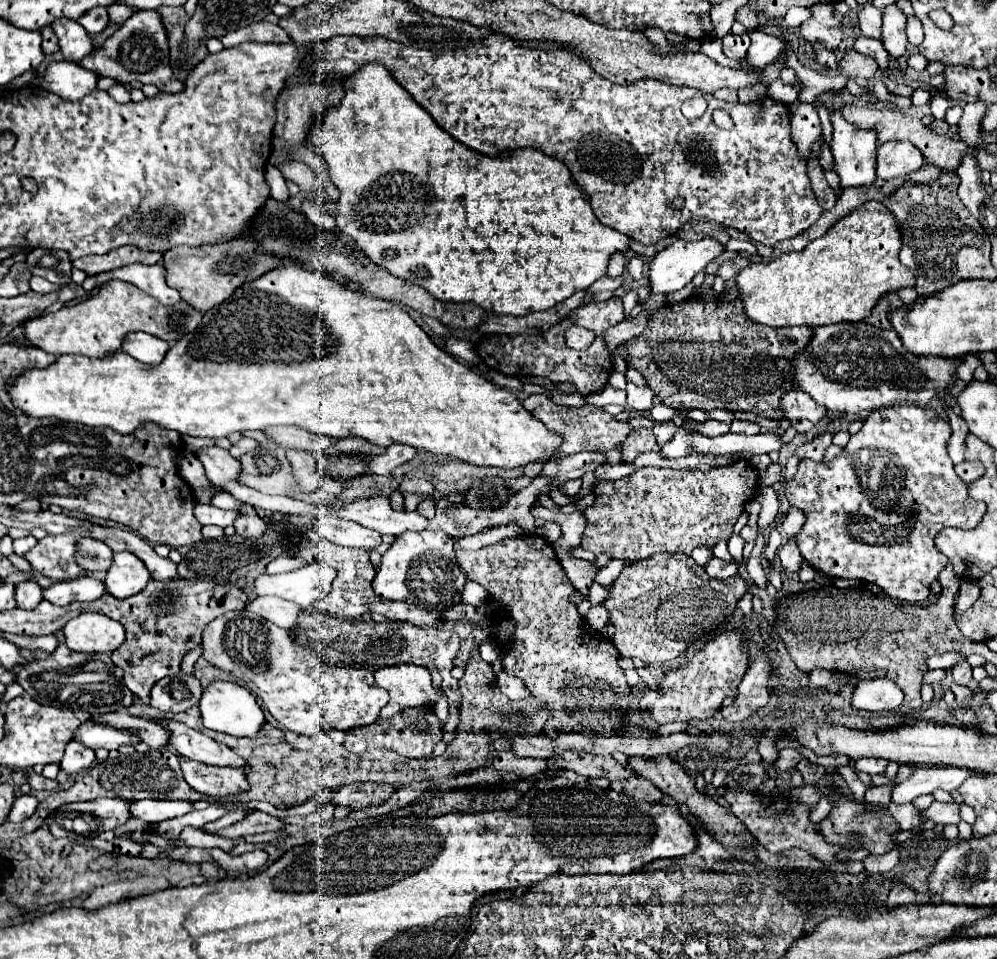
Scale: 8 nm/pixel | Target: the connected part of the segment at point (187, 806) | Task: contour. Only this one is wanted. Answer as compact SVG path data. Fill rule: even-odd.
M133 800L129 804L129 812L135 818L141 818L149 824L163 822L167 818L175 818L191 812L191 802L187 800Z

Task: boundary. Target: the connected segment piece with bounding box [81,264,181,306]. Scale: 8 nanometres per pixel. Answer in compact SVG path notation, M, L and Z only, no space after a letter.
M133 264L133 266L123 266L121 270L111 270L99 276L87 276L81 286L85 288L87 293L91 292L95 286L109 282L109 280L125 280L129 284L135 284L137 288L141 288L145 294L157 298L161 304L169 306L169 304L177 304L181 300L179 292L169 288L165 282L165 270L161 264L153 264L153 266L145 266L145 264Z

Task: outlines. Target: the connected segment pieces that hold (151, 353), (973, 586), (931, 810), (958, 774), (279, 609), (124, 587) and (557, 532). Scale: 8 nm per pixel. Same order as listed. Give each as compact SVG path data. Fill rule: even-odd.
M129 332L125 336L125 342L123 342L123 350L137 358L139 362L145 362L145 364L159 364L167 350L169 350L169 344L165 340L159 340L157 336L151 336L151 334L145 334L145 332Z
M961 580L957 604L955 604L955 620L973 606L973 602L979 598L979 584L977 580Z
M933 802L927 810L921 812L921 818L933 820L935 824L959 824L959 808L955 802L943 804L943 802Z
M917 766L915 772L905 782L893 786L891 802L893 804L907 804L923 794L935 792L937 788L953 792L963 784L963 780L967 776L971 776L971 770L965 770L965 768Z
M261 596L261 598L253 598L251 604L255 612L245 610L249 616L265 618L285 630L293 630L297 626L297 616L301 614L301 608L295 602L289 602L277 596Z
M117 552L113 558L113 566L107 572L105 586L115 598L129 598L133 594L139 594L149 580L151 574L147 566L135 554Z
M548 521L543 526L537 528L537 534L547 538L549 542L555 542L559 536L561 536L561 526L553 521Z

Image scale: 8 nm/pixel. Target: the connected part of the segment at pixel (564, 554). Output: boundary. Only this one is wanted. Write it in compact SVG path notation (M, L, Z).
M559 550L557 557L561 566L563 566L563 570L567 572L569 580L573 582L573 586L583 596L583 600L579 604L579 612L581 612L581 616L585 616L587 610L591 608L591 604L589 604L589 588L591 588L595 576L597 576L599 568L593 562L575 558L573 550Z

